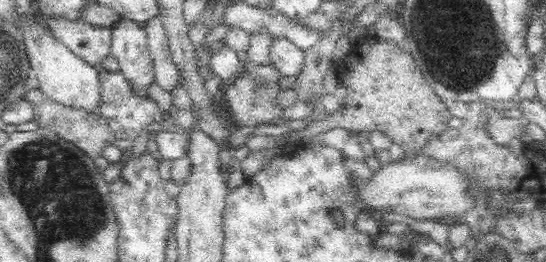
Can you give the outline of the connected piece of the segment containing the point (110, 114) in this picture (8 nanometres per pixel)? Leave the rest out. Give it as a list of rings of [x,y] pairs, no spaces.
[[[103,69],[99,74],[99,84],[101,86],[102,117],[107,121],[110,131],[114,133],[115,140],[134,140],[136,136],[146,133],[148,124],[160,123],[164,119],[165,115],[161,113],[151,97],[132,94],[120,71],[108,72]]]

